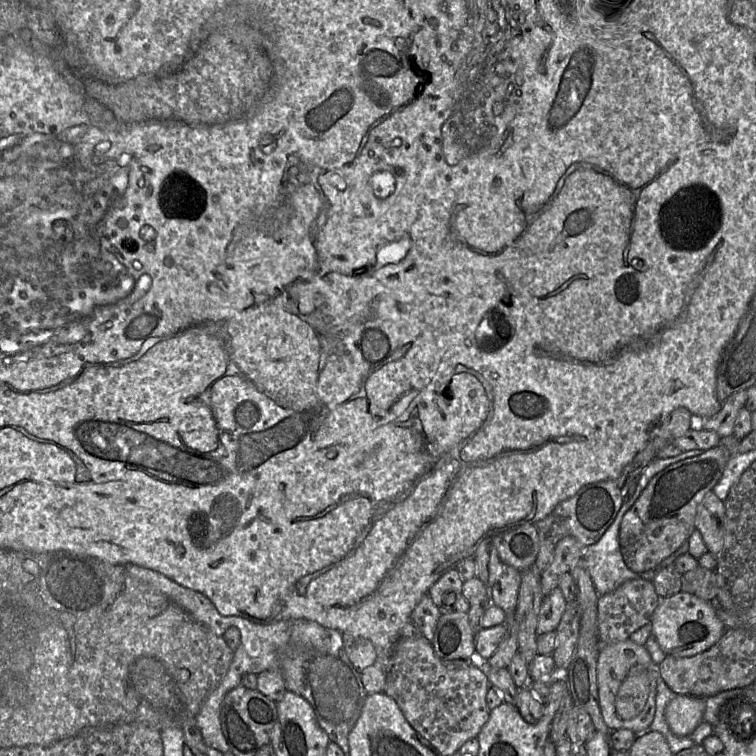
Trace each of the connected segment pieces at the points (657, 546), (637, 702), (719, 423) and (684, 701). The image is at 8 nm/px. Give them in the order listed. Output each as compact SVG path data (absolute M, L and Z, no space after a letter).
M719 444L668 466L650 480L619 526L619 550L629 570L641 573L655 567L688 540L696 529L698 505L713 490L732 454Z
M641 666L630 669L628 676L621 683L615 699L616 713L621 720L632 720L638 716L650 692L650 680Z
M747 390L732 394L722 403L721 409L713 417L698 420L701 421L702 429L713 430L721 438L732 437L736 418L747 399Z
M676 695L665 708L665 720L673 734L679 737L690 734L703 722L706 708L704 698Z

